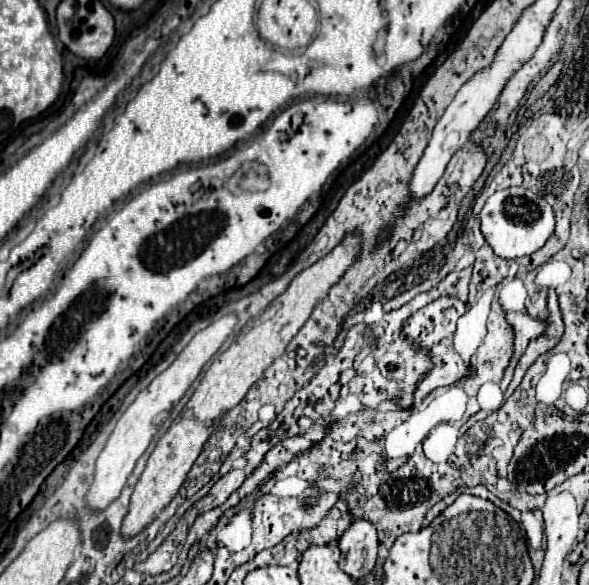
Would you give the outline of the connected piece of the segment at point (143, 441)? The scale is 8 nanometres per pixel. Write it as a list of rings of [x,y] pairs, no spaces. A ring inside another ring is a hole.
[[[229,312],[223,318],[219,318],[217,322],[209,324],[205,330],[197,332],[193,336],[193,340],[185,346],[185,350],[177,356],[177,360],[165,370],[161,372],[145,390],[139,392],[139,396],[135,398],[135,402],[125,410],[125,414],[119,418],[113,434],[109,436],[103,452],[97,458],[97,466],[95,466],[95,480],[93,486],[89,488],[87,494],[87,504],[93,510],[103,510],[107,508],[121,492],[121,488],[125,486],[129,474],[135,468],[135,462],[139,460],[139,456],[147,450],[151,438],[155,436],[155,432],[161,428],[161,424],[169,418],[173,406],[183,398],[183,394],[187,392],[187,388],[193,384],[193,380],[199,376],[199,372],[203,370],[205,362],[221,348],[221,344],[229,338],[229,334],[233,332],[237,324],[237,314]]]

